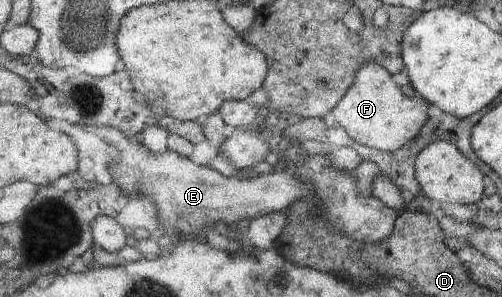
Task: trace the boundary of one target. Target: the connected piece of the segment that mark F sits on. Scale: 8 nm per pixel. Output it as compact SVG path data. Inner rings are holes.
M372 62L358 69L347 95L322 119L328 125L340 124L357 143L394 153L416 139L426 121L426 103L408 97L384 66Z

